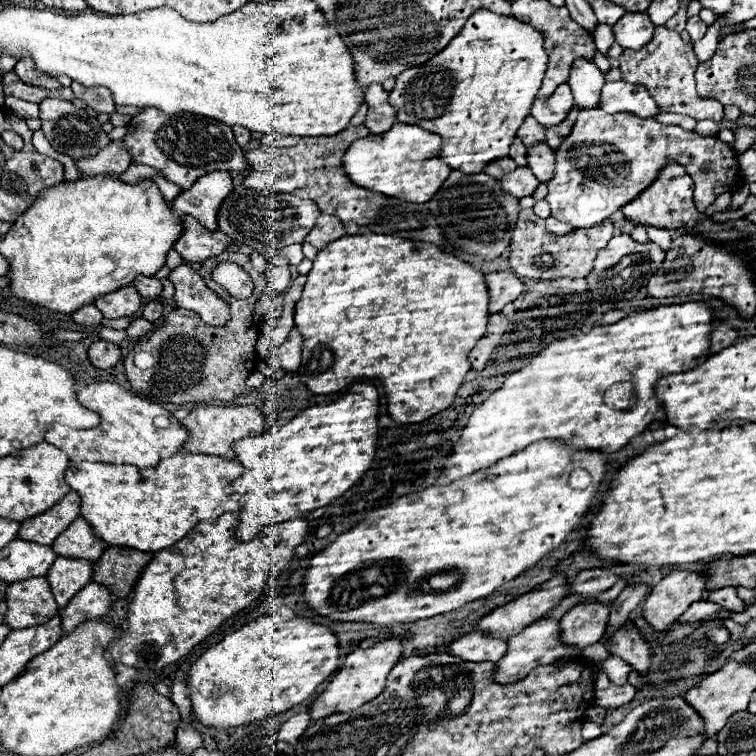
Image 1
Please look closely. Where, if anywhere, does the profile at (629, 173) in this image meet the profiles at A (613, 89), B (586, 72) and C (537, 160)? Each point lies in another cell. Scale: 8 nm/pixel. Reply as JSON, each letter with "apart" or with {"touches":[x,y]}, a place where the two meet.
{"A":{"touches":[628,111]},"B":{"touches":[588,109]},"C":{"touches":[554,168]}}

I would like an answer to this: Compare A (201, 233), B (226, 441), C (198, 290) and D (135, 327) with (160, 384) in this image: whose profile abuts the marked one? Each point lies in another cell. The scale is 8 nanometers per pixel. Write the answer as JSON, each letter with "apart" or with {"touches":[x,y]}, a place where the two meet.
{"A":{"touches":[215,255]},"B":{"touches":[211,403]},"C":{"touches":[217,296]},"D":{"touches":[146,336]}}

